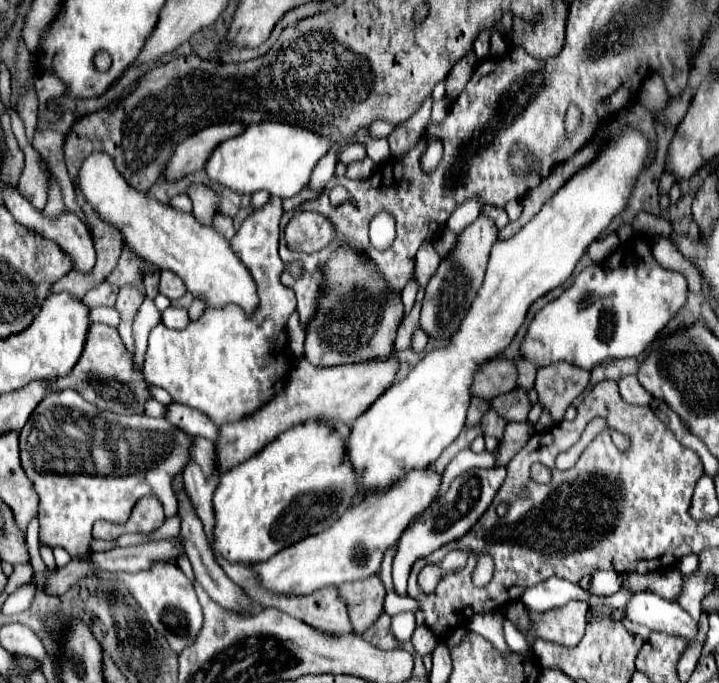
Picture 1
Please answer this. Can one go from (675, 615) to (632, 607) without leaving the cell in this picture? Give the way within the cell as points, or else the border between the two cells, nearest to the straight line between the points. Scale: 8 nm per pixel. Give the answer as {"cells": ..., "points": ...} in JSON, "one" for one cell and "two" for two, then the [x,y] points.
{"cells":"one","points":[[640,611]]}

